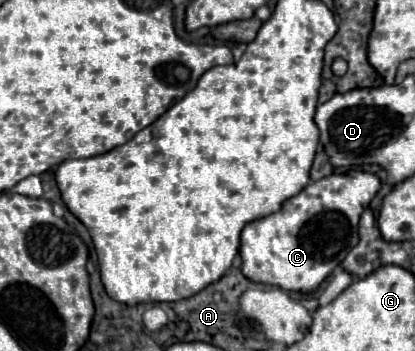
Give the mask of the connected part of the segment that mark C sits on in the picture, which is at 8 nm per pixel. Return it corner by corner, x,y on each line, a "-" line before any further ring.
368,172
332,174
318,182
310,182
298,196
284,202
280,212
274,212
266,218
254,220
244,226
240,234
242,274
252,282
278,286
282,290
294,290
304,294
314,292
320,286
320,282
336,266
340,266
346,254
358,244
358,220
378,190
380,190
380,180

